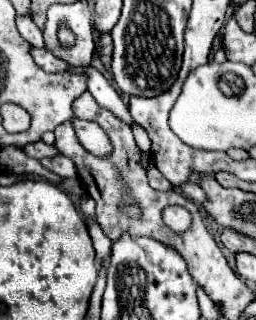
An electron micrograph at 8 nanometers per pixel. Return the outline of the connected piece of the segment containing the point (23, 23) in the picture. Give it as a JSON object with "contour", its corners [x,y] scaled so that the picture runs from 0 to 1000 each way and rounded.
{"contour":[[[63,50],[63,81],[82,113],[117,134],[121,144],[172,150],[172,119],[164,97],[141,81],[121,53]]]}

